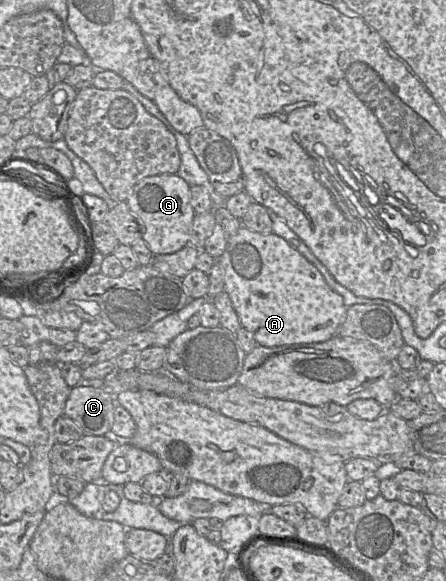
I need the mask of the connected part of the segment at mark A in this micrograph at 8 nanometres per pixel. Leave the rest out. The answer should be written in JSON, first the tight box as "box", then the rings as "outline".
{"box":[215,226,347,346],"outline":[[[241,226],[232,236],[223,254],[215,259],[220,264],[224,291],[229,295],[242,328],[254,335],[258,346],[325,342],[337,335],[346,319],[347,309],[343,298],[326,283],[321,273],[284,238],[271,233],[260,234]]]}

